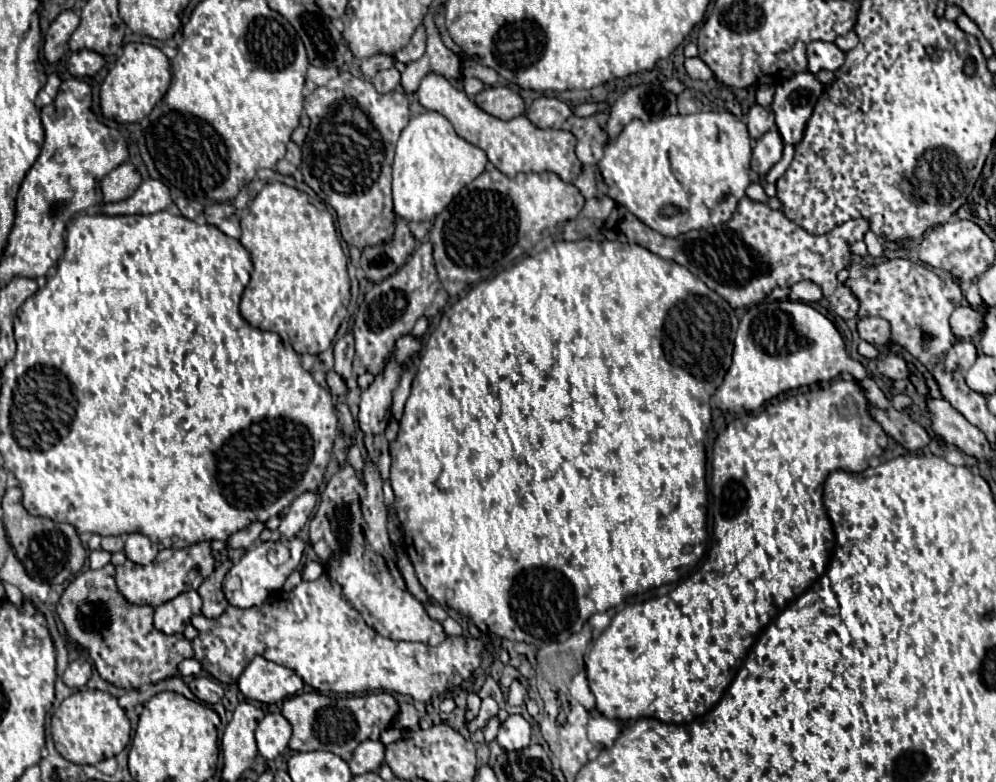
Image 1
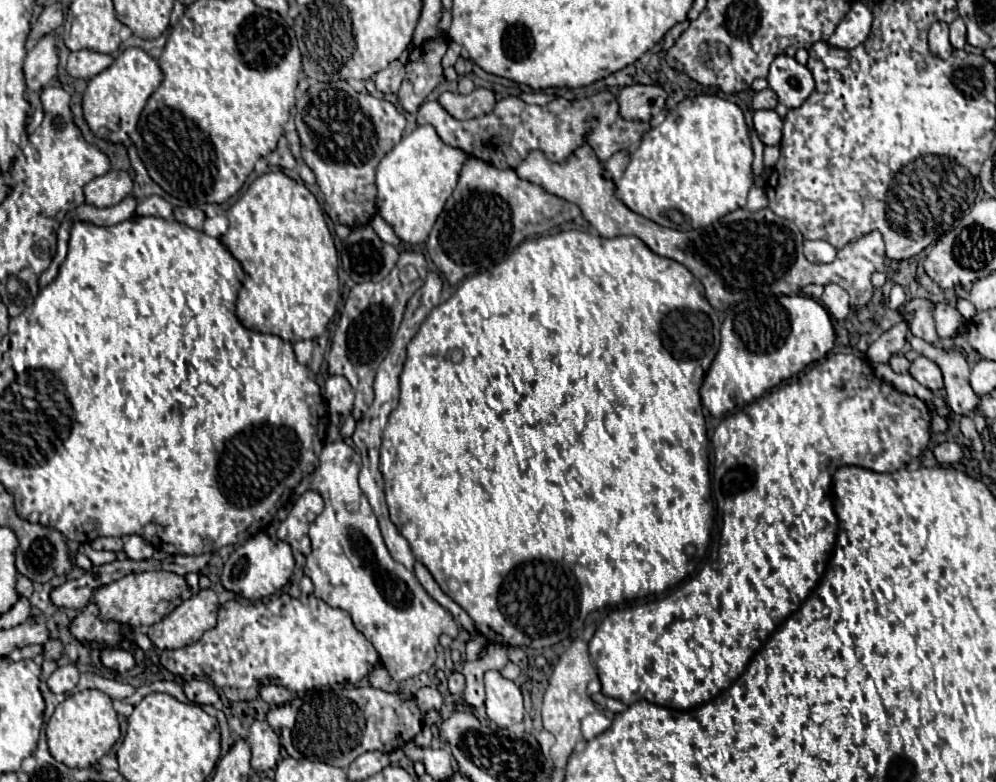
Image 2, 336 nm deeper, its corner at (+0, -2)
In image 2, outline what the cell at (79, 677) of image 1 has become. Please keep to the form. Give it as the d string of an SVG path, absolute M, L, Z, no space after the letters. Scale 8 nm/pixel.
M60 664L60 668L48 678L48 688L54 692L54 694L68 694L76 688L78 684L78 678L80 678L80 672L74 664Z

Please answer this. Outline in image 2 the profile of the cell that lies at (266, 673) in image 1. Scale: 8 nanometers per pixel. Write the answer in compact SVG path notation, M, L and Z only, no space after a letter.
M268 684L268 686L260 688L260 698L268 704L284 704L284 702L290 702L294 698L294 694L290 690L286 690L284 686Z

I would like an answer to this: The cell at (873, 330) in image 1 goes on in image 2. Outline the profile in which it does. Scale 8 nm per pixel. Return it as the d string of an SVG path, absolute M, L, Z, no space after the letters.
M910 336L910 346L920 356L926 356L938 368L944 376L944 390L946 390L946 404L954 414L970 414L978 406L978 396L970 388L968 376L970 368L966 358L958 350L946 350L938 348L934 344L924 342L922 338Z

